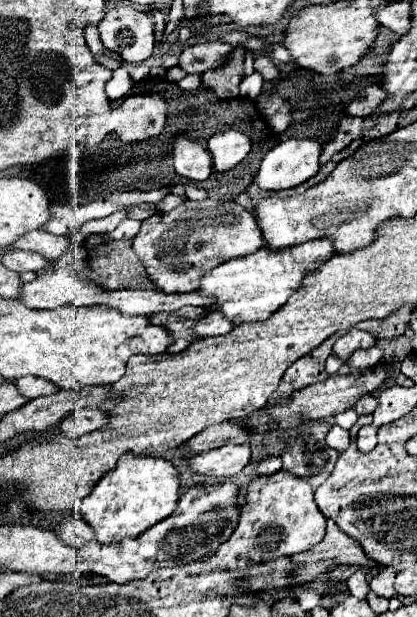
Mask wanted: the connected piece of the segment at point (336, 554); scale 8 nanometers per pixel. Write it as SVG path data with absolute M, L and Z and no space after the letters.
M328 521L326 535L314 549L292 557L296 563L324 559L332 559L336 565L368 565L368 557L364 555L362 545L354 537L342 533L334 521Z

